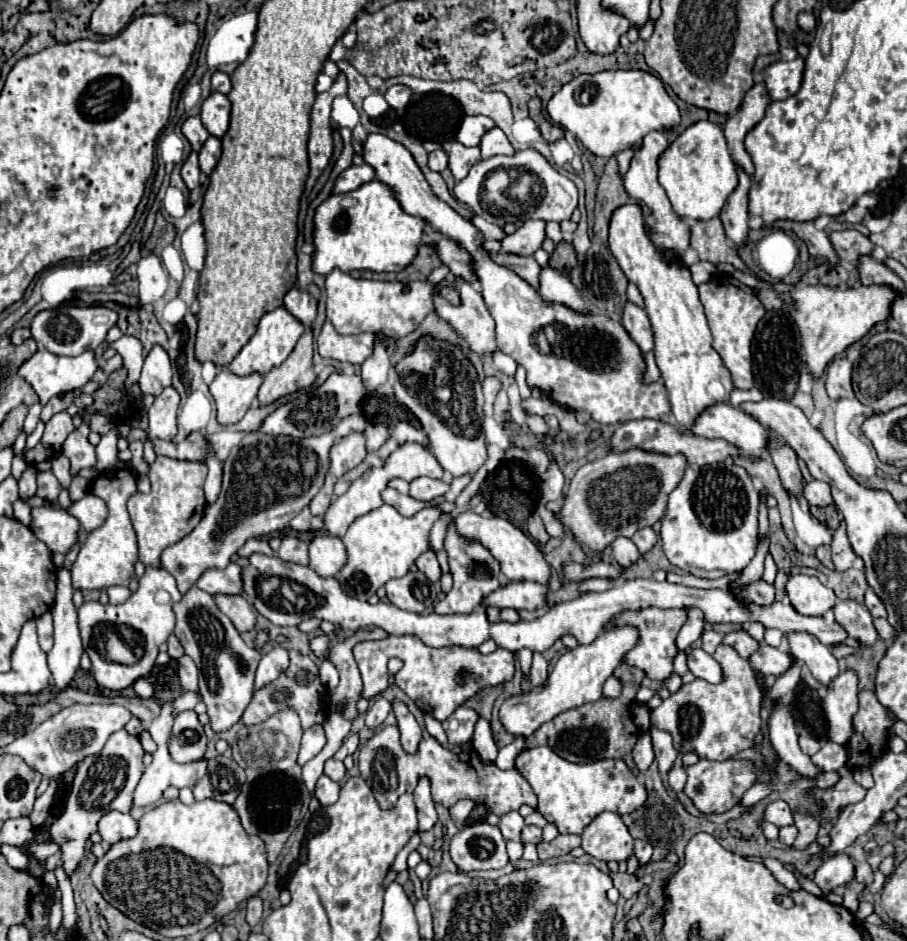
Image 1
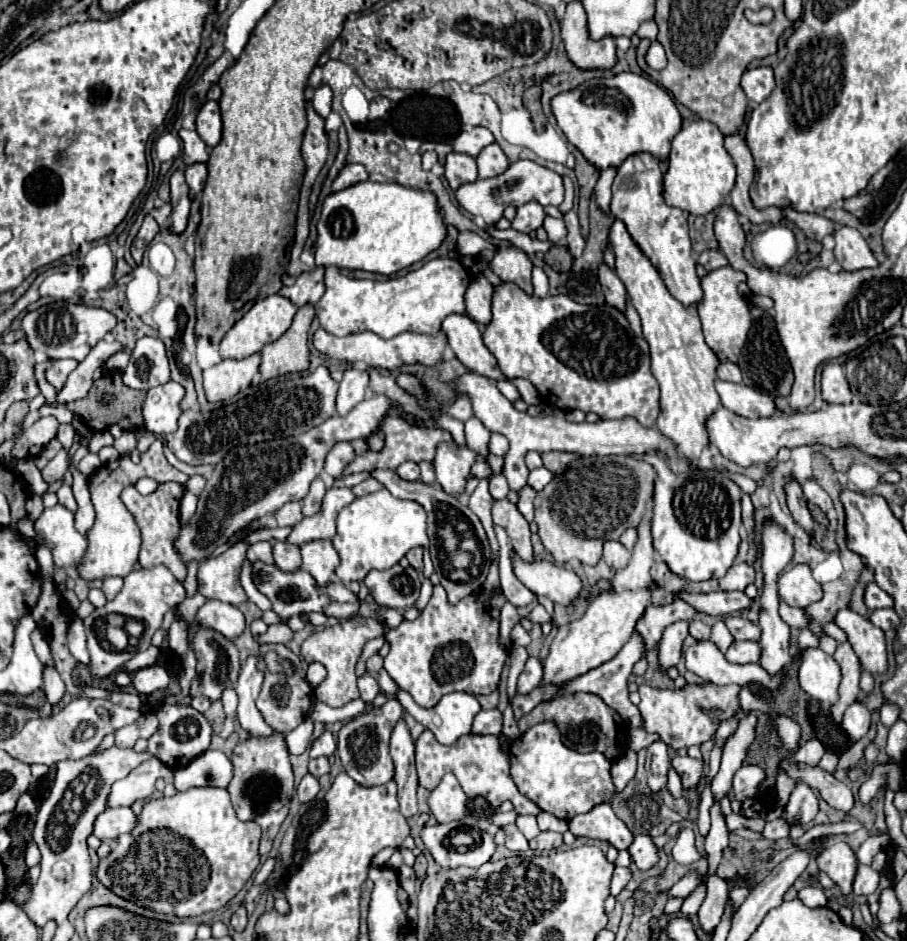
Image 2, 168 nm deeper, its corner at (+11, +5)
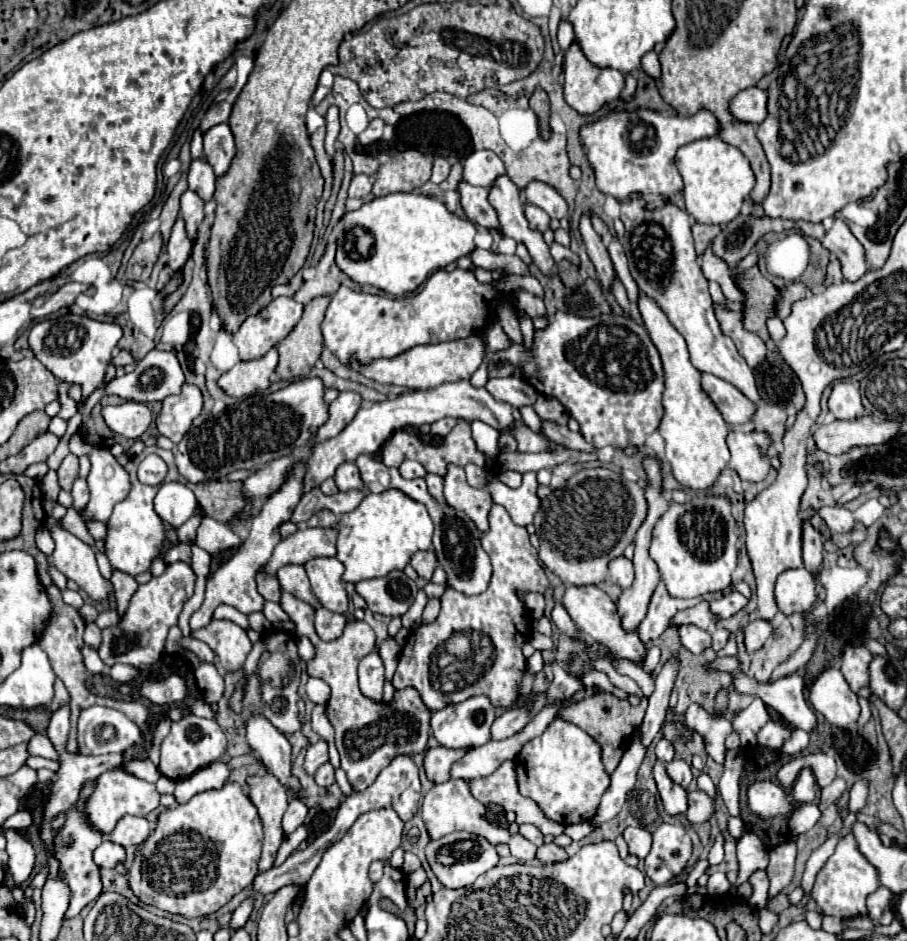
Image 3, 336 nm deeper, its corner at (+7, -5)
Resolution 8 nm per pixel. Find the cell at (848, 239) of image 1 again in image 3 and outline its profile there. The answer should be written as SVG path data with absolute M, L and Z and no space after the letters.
M740 214L732 222L728 222L722 232L714 238L714 256L724 260L730 268L738 264L742 258L746 258L754 244L768 232L782 232L790 228L800 228L806 236L822 238L826 234L824 224L812 224L812 222L790 222L790 220L772 220L768 216L754 218L752 214Z

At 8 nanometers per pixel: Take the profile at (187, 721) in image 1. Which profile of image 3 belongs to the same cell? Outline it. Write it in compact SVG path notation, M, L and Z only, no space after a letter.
M184 716L178 722L172 722L170 734L164 738L160 746L160 774L170 780L182 780L192 776L196 770L216 762L226 752L226 736L216 720L198 718L198 716Z

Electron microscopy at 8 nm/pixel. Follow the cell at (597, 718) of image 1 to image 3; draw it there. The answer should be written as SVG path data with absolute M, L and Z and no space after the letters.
M600 692L592 698L586 698L586 700L580 700L578 704L572 704L568 708L564 708L560 712L560 718L580 726L582 730L586 730L592 738L596 738L600 744L602 744L602 760L604 760L604 766L606 766L606 772L612 774L622 758L622 754L626 752L628 744L630 744L630 736L634 732L634 728L642 722L644 718L644 712L646 712L646 698L642 698L642 702L638 706L630 706L628 700L620 700L616 698L614 694L608 694L608 692Z

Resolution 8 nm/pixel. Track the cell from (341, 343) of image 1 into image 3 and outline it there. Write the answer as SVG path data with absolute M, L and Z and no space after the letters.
M468 336L464 340L454 340L454 342L442 342L442 344L428 344L428 346L416 346L392 360L374 360L368 366L354 364L354 368L364 374L366 378L372 378L382 384L396 384L396 386L406 386L410 390L428 390L436 388L444 382L458 382L458 380L468 380L478 366L482 364L486 356L486 344L482 336Z

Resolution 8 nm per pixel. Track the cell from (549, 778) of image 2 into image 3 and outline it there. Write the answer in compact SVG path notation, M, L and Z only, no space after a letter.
M556 718L546 732L530 740L514 760L520 794L532 798L550 820L560 822L562 826L588 822L610 786L610 776L604 770L600 754L600 744L588 732Z

